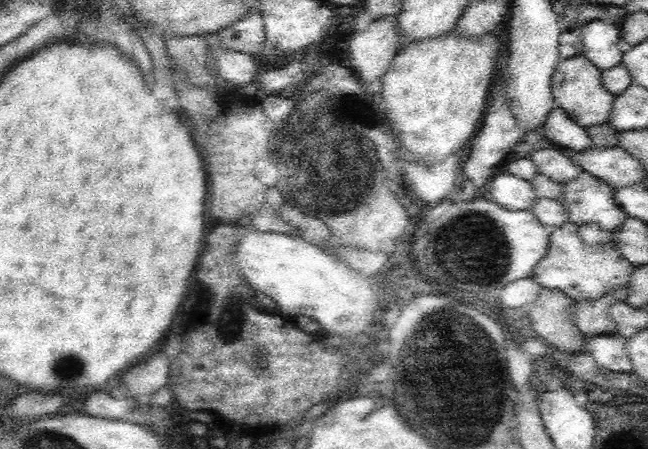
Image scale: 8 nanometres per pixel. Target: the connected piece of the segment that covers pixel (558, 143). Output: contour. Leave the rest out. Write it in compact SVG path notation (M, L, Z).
M554 108L550 112L550 116L540 132L556 148L568 148L574 152L586 152L590 148L596 148L592 138L588 136L588 130L580 128L562 108Z

